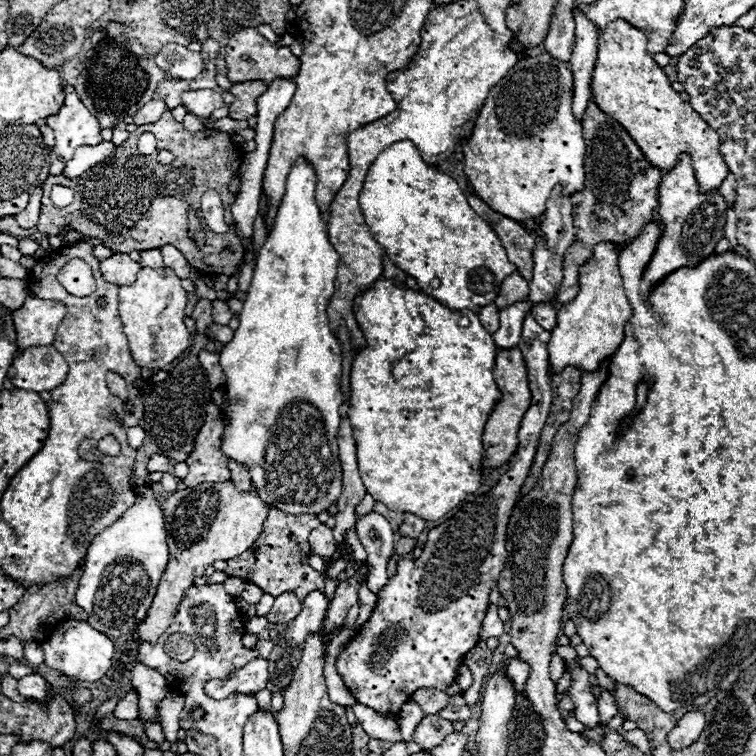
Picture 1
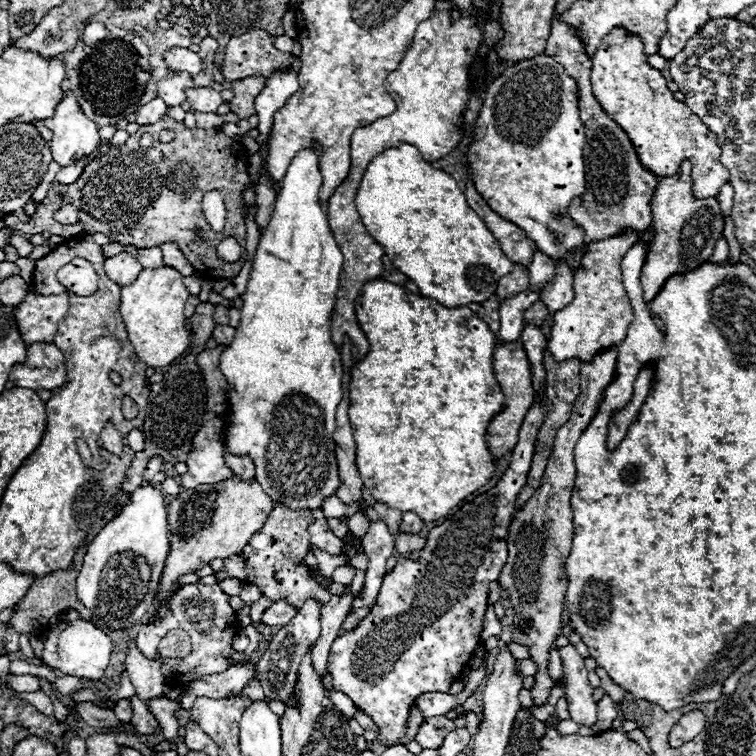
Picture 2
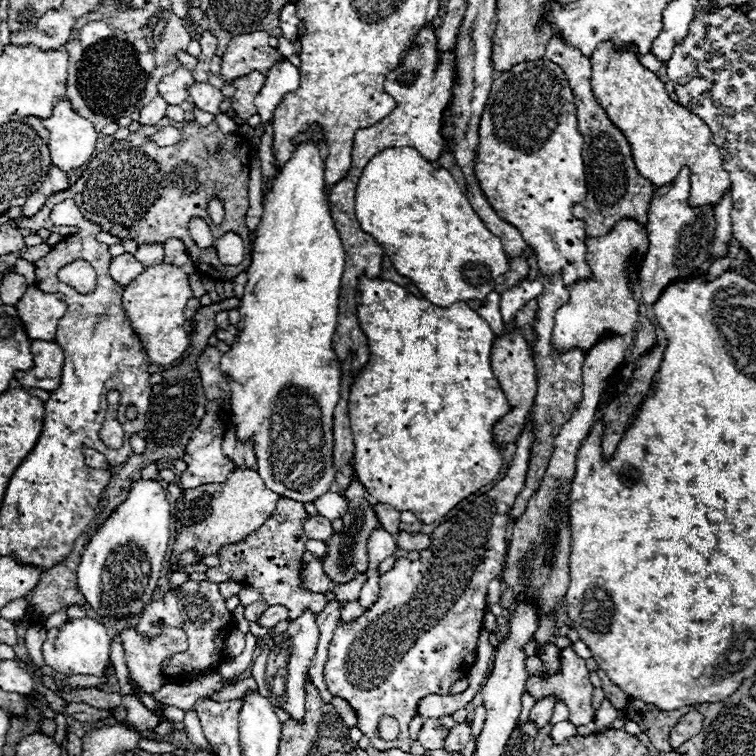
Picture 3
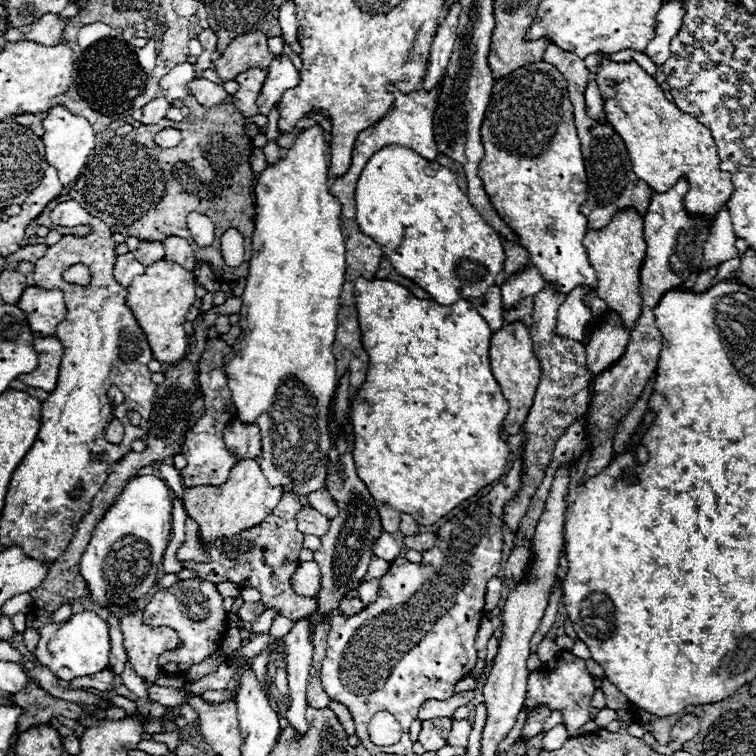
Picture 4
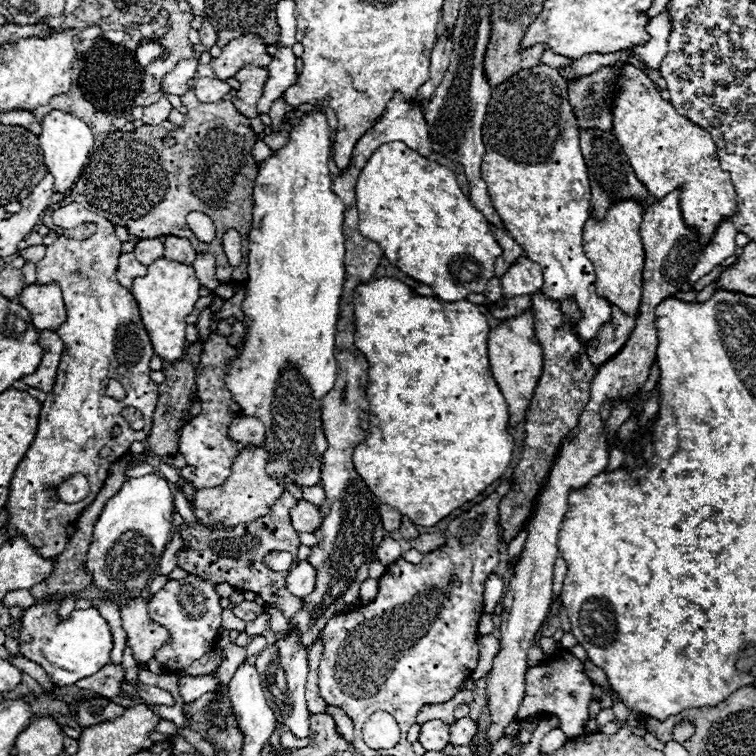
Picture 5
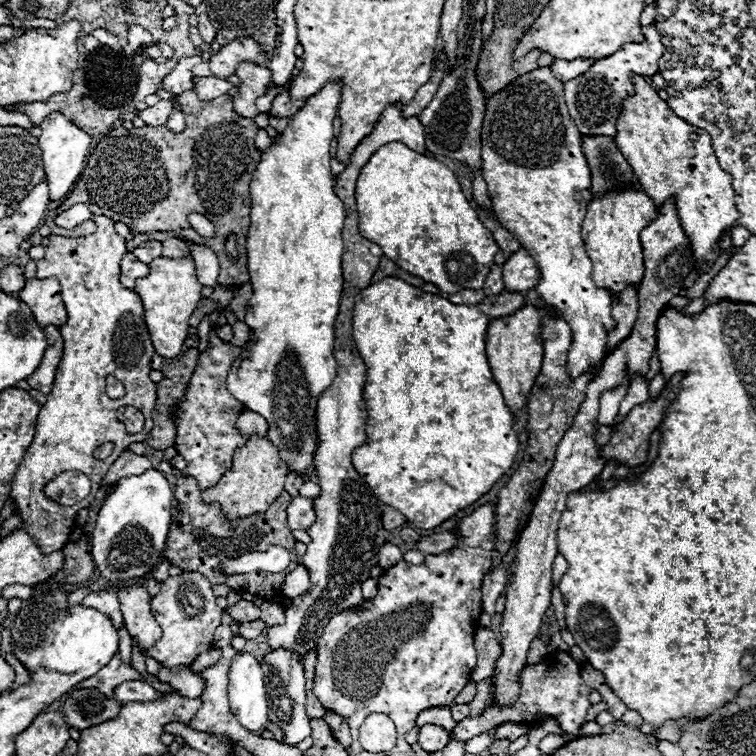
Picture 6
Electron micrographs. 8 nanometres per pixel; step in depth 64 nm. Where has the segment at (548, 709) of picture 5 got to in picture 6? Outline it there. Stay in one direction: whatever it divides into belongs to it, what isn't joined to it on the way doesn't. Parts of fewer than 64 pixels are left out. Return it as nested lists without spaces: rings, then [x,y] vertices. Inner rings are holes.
[[[558,652],[554,656],[548,656],[546,662],[526,666],[520,672],[520,694],[512,706],[498,708],[496,704],[492,704],[480,716],[464,718],[462,722],[456,724],[452,738],[468,742],[470,738],[490,732],[504,722],[542,722],[546,718],[554,718],[564,732],[578,736],[578,730],[584,724],[586,712],[590,708],[588,694],[590,694],[590,688],[580,678],[580,666],[570,658],[570,654]]]

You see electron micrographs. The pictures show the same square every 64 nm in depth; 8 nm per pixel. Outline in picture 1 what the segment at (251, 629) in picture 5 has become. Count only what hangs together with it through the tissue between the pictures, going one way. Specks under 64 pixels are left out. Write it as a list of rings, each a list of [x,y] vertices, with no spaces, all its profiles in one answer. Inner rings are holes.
[[[284,594],[284,596],[278,596],[274,606],[270,608],[270,612],[266,614],[268,622],[270,624],[286,624],[290,620],[296,618],[296,614],[300,614],[300,600],[296,600],[296,596],[292,594]]]

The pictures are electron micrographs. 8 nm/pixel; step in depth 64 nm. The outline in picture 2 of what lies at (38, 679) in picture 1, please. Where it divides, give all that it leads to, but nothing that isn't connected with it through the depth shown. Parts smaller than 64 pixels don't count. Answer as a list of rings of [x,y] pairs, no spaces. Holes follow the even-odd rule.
[[[8,674],[6,678],[6,684],[8,688],[16,690],[16,692],[36,692],[40,690],[40,684],[38,684],[38,678],[36,676],[30,676],[30,674]]]

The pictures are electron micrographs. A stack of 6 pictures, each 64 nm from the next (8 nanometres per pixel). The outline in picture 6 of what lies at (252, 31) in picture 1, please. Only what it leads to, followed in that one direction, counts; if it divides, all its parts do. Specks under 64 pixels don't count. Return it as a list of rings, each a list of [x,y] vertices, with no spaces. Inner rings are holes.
[[[242,36],[232,40],[230,44],[222,46],[218,52],[212,54],[210,58],[210,72],[220,78],[228,78],[236,72],[240,62],[254,62],[254,64],[264,64],[264,50],[260,44],[256,44],[252,38]]]

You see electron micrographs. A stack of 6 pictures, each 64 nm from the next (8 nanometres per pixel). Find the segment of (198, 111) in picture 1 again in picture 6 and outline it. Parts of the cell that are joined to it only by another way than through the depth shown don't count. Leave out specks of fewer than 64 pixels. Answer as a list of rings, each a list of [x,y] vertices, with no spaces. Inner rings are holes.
[[[202,76],[196,78],[196,86],[194,92],[198,94],[200,100],[212,100],[218,98],[220,94],[228,94],[228,90],[232,88],[232,82],[216,78],[216,76]]]

